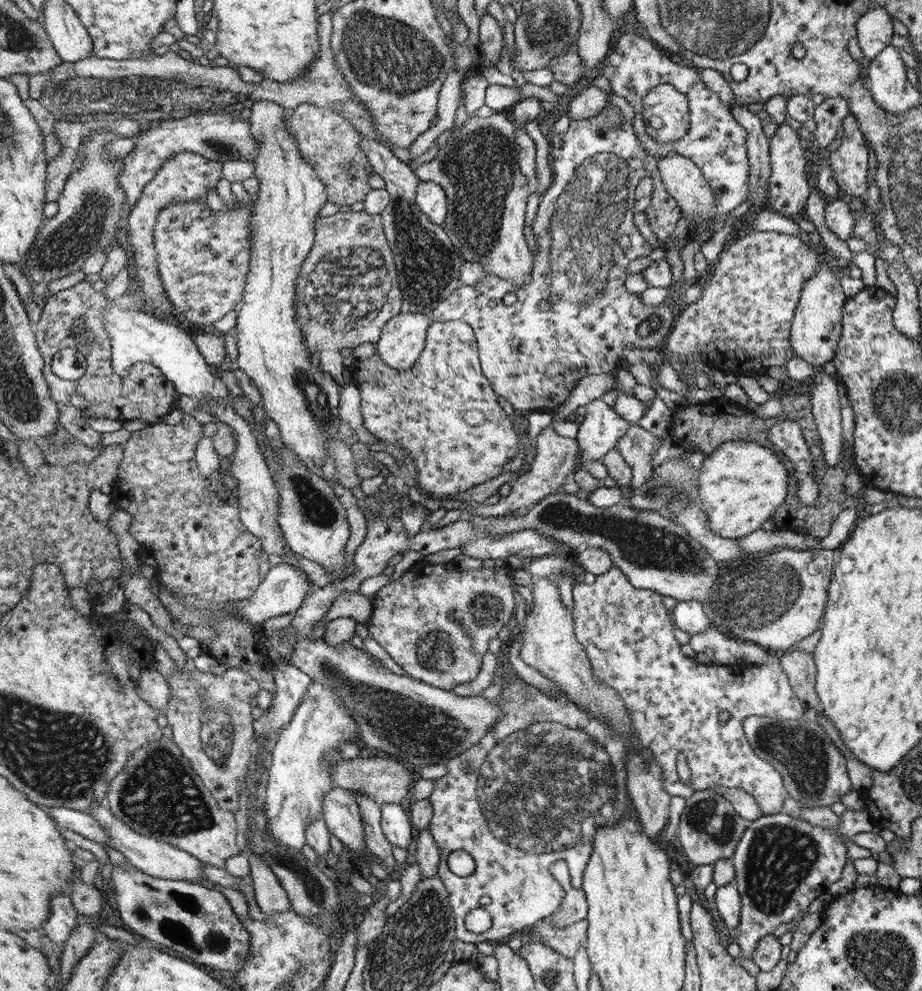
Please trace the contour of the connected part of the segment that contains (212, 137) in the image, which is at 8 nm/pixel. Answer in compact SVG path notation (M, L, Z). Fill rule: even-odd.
M204 113L203 115L188 115L181 119L168 119L153 122L148 130L142 130L137 135L138 142L134 149L120 161L120 174L118 182L126 191L126 210L133 208L138 202L144 187L162 169L166 159L179 152L194 152L209 157L210 160L246 160L254 162L257 156L257 140L252 134L251 122L243 119L241 115L236 118L232 113Z

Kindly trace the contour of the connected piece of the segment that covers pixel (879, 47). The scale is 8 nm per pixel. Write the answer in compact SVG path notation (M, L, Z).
M876 7L860 17L856 23L856 37L864 55L861 58L861 80L858 85L869 87L868 63L880 54L892 40L894 26L885 7Z

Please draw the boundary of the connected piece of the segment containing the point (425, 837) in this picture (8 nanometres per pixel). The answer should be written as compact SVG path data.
M428 827L422 829L416 835L411 857L419 866L420 882L432 879L437 875L438 863L440 863L440 850L438 850L438 844L434 842L434 837Z

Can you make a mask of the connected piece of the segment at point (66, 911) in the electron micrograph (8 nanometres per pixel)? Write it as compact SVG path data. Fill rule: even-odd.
M58 896L52 898L52 914L48 918L48 922L44 924L44 930L48 934L48 938L61 942L64 948L65 942L69 934L77 928L77 910L72 906L70 898L66 896Z

